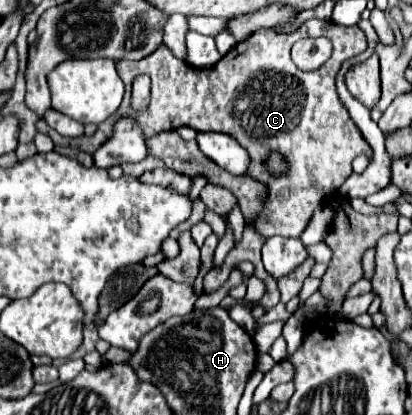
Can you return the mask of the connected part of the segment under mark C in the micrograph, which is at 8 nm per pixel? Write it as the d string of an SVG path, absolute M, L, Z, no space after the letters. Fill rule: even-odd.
M306 20L292 34L260 30L248 40L236 44L224 58L220 58L218 64L204 70L186 66L186 62L176 58L162 44L158 50L154 50L154 54L138 62L116 62L116 70L124 80L126 94L122 106L106 122L102 122L102 126L98 126L94 136L64 138L48 128L44 120L36 122L36 130L48 134L54 146L72 146L90 154L110 138L114 120L124 116L138 120L146 138L164 130L176 130L180 126L190 126L196 132L230 134L250 154L252 162L248 176L266 182L270 188L270 198L256 222L258 232L266 238L276 234L300 238L312 218L314 208L322 202L322 192L338 190L342 186L342 182L350 176L350 164L356 156L366 154L372 158L372 148L352 122L348 110L342 106L334 86L334 78L342 62L362 54L364 50L366 36L358 26L330 24L330 20ZM318 36L330 38L334 46L330 60L314 72L298 70L290 60L292 42ZM138 74L148 74L152 78L150 104L142 112L134 112L130 106L130 86ZM270 152L282 152L288 164L286 172L272 174L266 168Z

